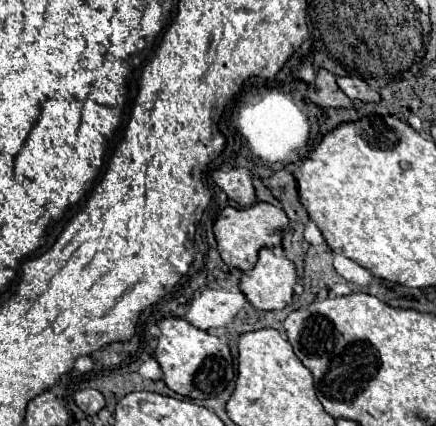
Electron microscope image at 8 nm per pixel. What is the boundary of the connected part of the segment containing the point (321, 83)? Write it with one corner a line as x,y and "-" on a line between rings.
319,69
317,79
309,85
309,99
319,107
351,107
351,99
337,87
335,77

